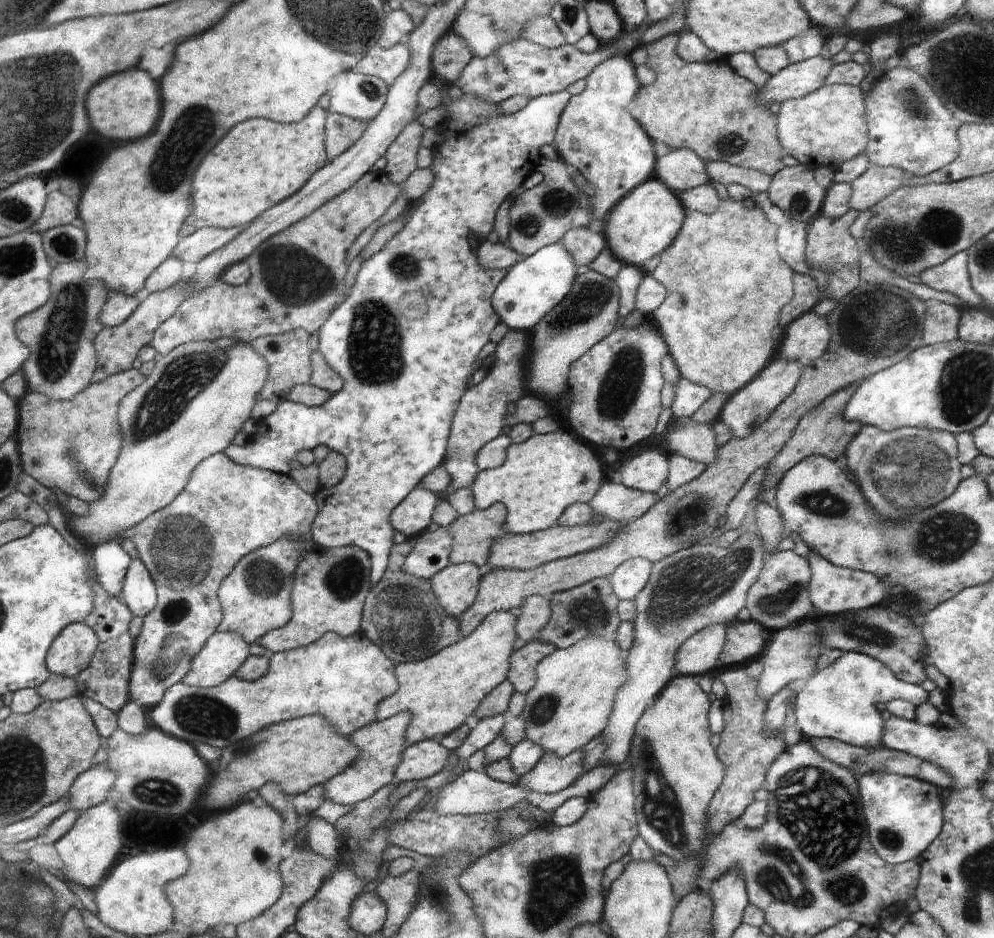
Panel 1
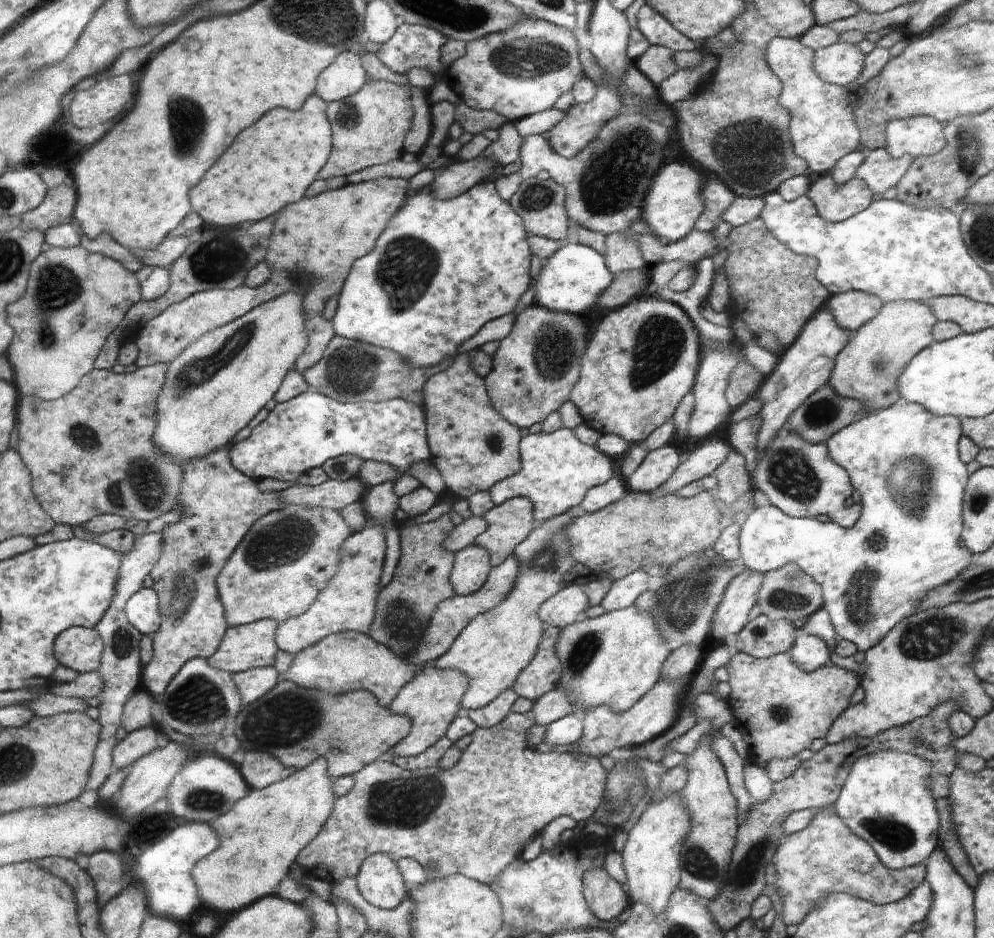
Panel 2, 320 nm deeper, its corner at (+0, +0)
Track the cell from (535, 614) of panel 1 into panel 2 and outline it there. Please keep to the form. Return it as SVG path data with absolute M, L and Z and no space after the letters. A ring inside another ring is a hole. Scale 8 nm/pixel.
M569 583L538 610L538 618L548 626L565 628L576 622L587 610L588 598L584 587Z

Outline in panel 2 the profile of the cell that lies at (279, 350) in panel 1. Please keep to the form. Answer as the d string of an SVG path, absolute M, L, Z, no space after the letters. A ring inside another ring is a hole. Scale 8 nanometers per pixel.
M322 312L311 314L306 318L306 336L309 338L309 346L306 346L305 353L298 358L298 361L294 362L292 369L300 374L320 361L328 342L334 338L331 320L326 320Z

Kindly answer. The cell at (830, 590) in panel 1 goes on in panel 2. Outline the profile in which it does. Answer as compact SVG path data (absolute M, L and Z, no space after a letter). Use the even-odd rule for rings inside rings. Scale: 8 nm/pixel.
M914 403L900 405L891 405L889 408L882 409L869 416L864 416L861 420L848 424L836 432L824 444L829 450L832 458L838 466L842 466L849 472L849 478L852 480L853 488L861 494L861 517L857 525L851 528L840 527L837 523L822 523L816 518L792 518L784 514L782 510L768 504L756 508L754 512L748 515L748 518L741 524L739 535L740 558L746 567L746 570L752 572L768 573L769 571L782 568L788 562L794 562L805 574L808 574L822 590L824 610L828 612L829 620L834 626L839 639L852 642L856 646L857 652L867 652L873 649L886 634L894 629L901 621L905 621L914 613L918 612L918 606L926 598L930 590L938 586L946 585L946 582L954 580L958 574L962 573L972 564L975 554L972 554L966 546L960 544L960 539L964 533L964 500L965 490L968 488L966 482L969 482L966 466L962 463L961 456L958 456L958 442L961 442L962 432L960 432L960 420L954 416L934 416L930 414L924 406L918 406Z

